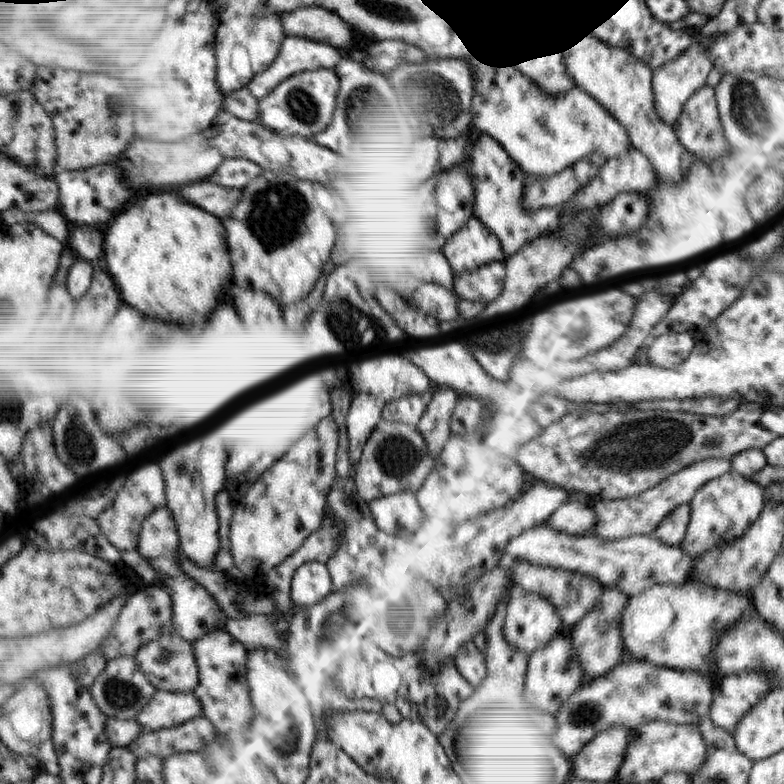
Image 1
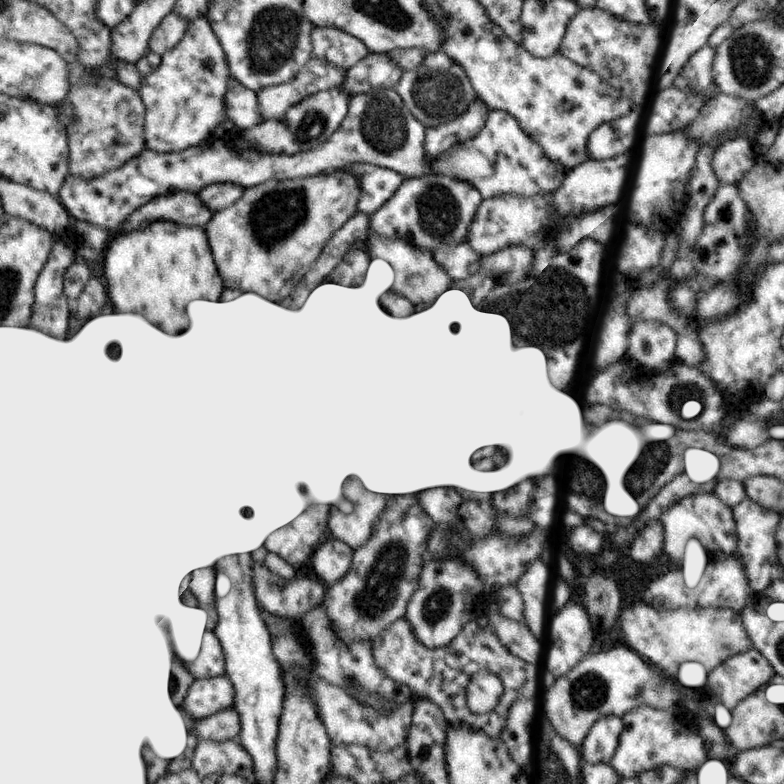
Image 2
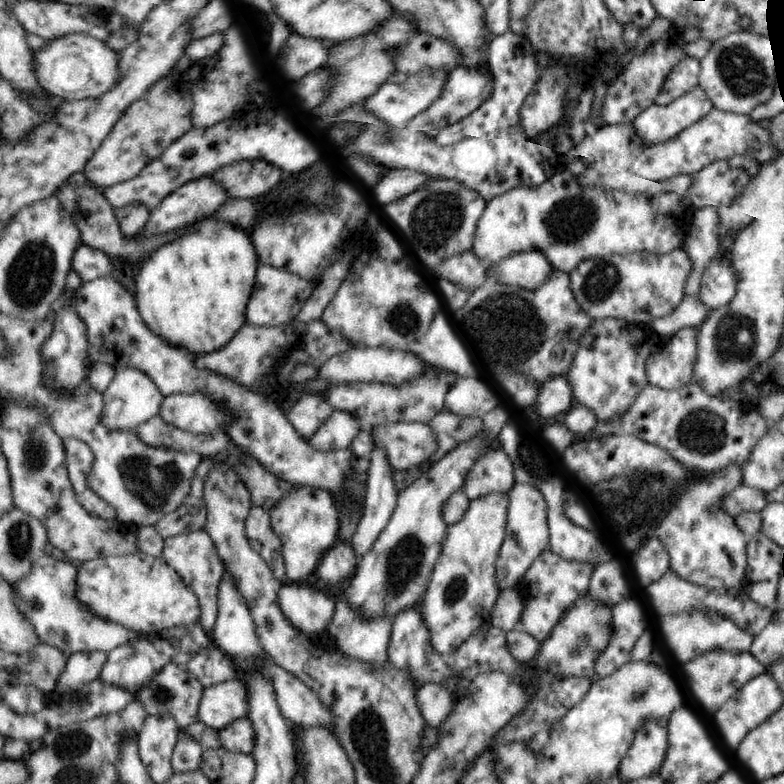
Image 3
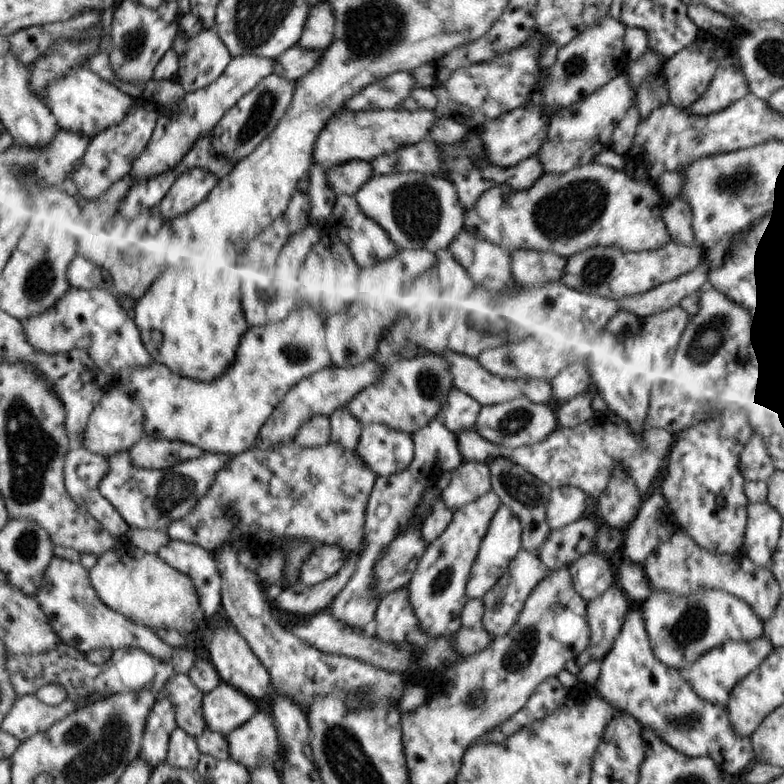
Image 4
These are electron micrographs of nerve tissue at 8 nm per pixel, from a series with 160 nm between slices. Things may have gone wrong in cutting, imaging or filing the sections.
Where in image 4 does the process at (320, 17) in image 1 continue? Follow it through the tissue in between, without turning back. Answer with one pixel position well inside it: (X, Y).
(319, 36)

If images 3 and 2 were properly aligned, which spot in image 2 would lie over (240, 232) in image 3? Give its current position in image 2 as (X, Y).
(208, 251)

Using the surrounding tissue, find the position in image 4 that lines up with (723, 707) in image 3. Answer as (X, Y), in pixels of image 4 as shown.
(729, 690)

